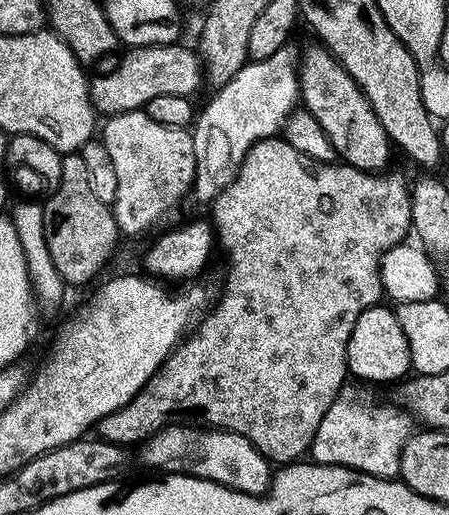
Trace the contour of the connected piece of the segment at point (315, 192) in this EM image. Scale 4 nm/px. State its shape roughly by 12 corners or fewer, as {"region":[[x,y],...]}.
{"region":[[281,136],[211,203],[217,307],[126,406],[308,455],[411,234],[401,174]]}

